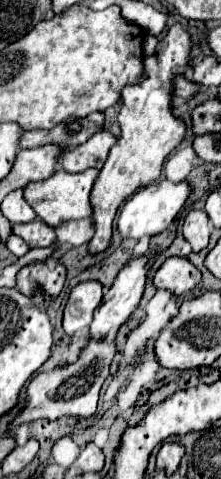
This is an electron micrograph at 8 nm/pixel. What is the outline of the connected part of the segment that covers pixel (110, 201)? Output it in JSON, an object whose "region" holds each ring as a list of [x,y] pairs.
{"region":[[[175,23],[169,27],[167,35],[159,41],[157,53],[145,57],[145,79],[137,85],[123,87],[123,107],[119,111],[121,137],[117,145],[111,147],[109,157],[93,185],[91,205],[93,205],[93,221],[97,225],[95,235],[89,243],[91,253],[99,253],[109,245],[113,219],[117,209],[141,187],[153,183],[161,175],[161,167],[165,157],[185,139],[187,125],[183,119],[173,115],[173,81],[175,67],[187,67],[191,61],[191,35],[183,29],[183,25]]]}

